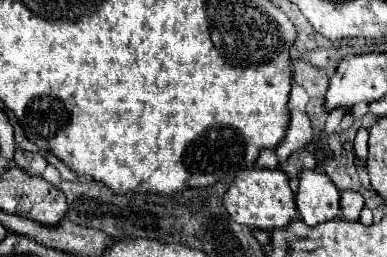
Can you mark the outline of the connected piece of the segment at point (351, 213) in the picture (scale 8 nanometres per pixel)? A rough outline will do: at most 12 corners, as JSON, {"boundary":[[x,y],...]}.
{"boundary":[[353,190],[341,192],[341,216],[359,220],[363,196]]}

